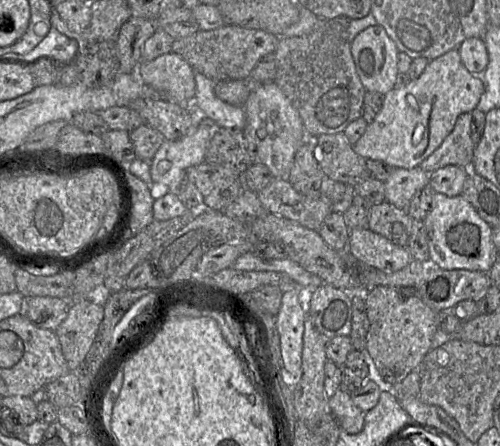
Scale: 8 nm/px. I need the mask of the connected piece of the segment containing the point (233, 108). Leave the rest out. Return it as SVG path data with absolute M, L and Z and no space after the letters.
M200 72L194 74L196 91L191 108L198 118L212 122L216 127L245 129L246 115L244 108L224 102L215 95L216 81Z

